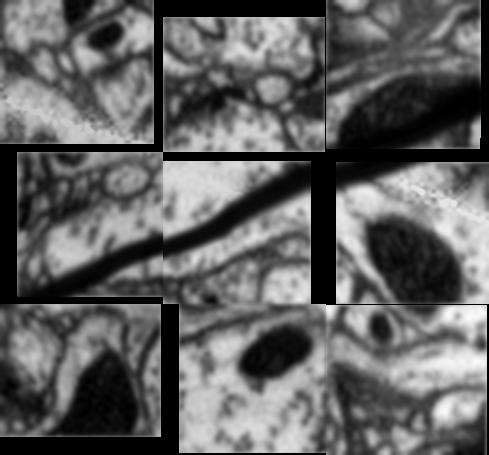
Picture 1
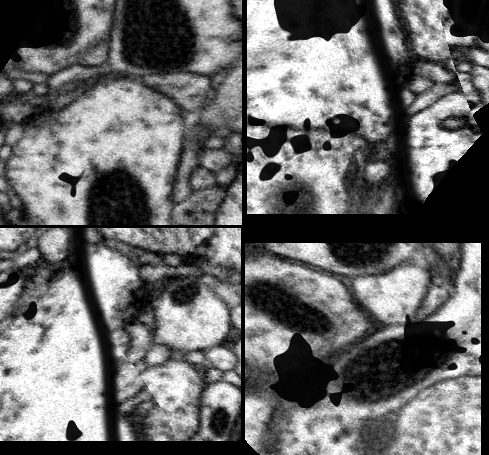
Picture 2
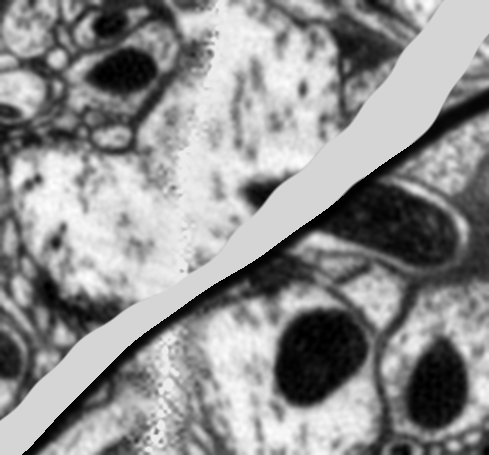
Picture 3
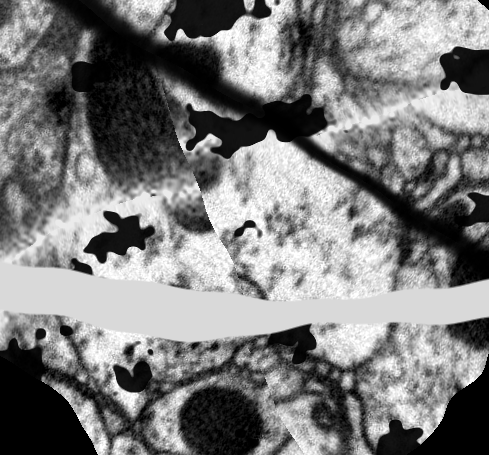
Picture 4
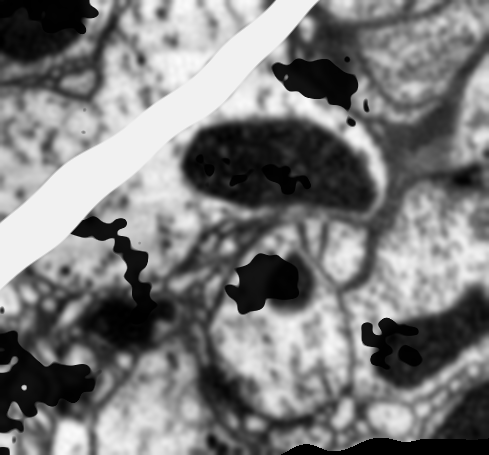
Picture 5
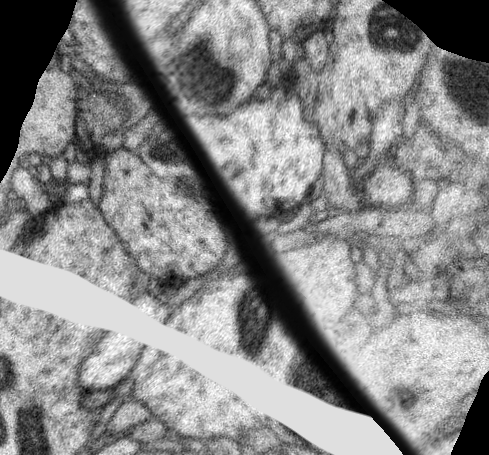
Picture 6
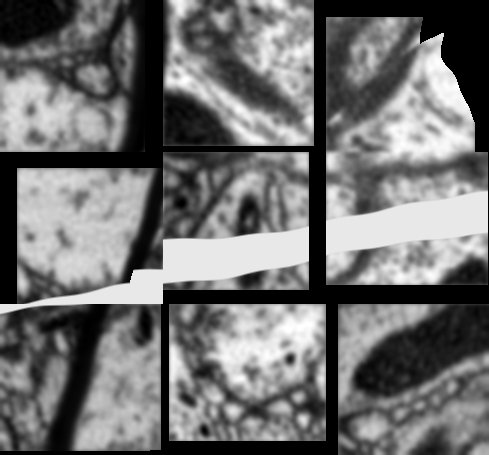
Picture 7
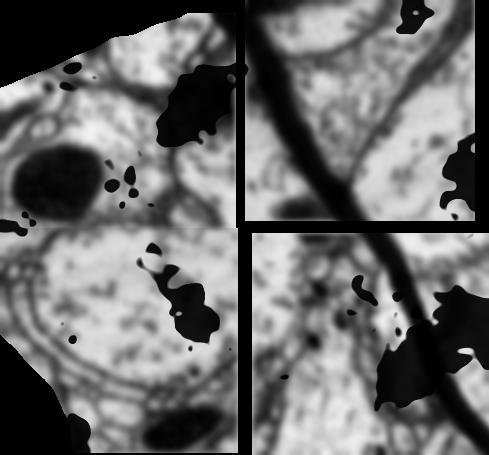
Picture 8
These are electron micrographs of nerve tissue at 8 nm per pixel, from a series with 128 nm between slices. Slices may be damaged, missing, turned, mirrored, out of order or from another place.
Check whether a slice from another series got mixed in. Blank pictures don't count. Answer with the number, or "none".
6

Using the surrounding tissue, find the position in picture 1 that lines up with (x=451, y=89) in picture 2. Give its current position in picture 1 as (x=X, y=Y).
(x=169, y=52)

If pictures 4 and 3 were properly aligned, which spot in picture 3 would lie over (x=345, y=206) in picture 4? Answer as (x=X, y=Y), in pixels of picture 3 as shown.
(x=85, y=253)

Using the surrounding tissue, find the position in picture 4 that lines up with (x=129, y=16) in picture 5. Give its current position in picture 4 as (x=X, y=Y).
(x=166, y=374)

